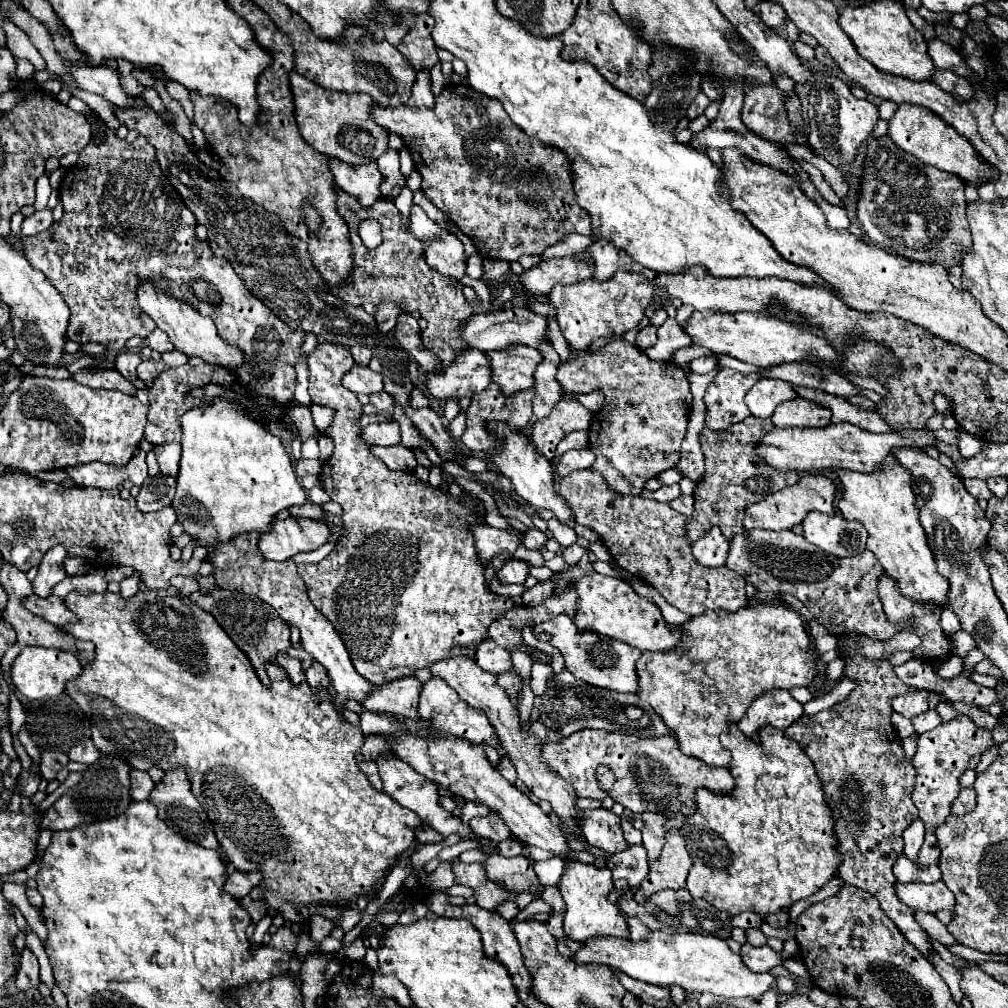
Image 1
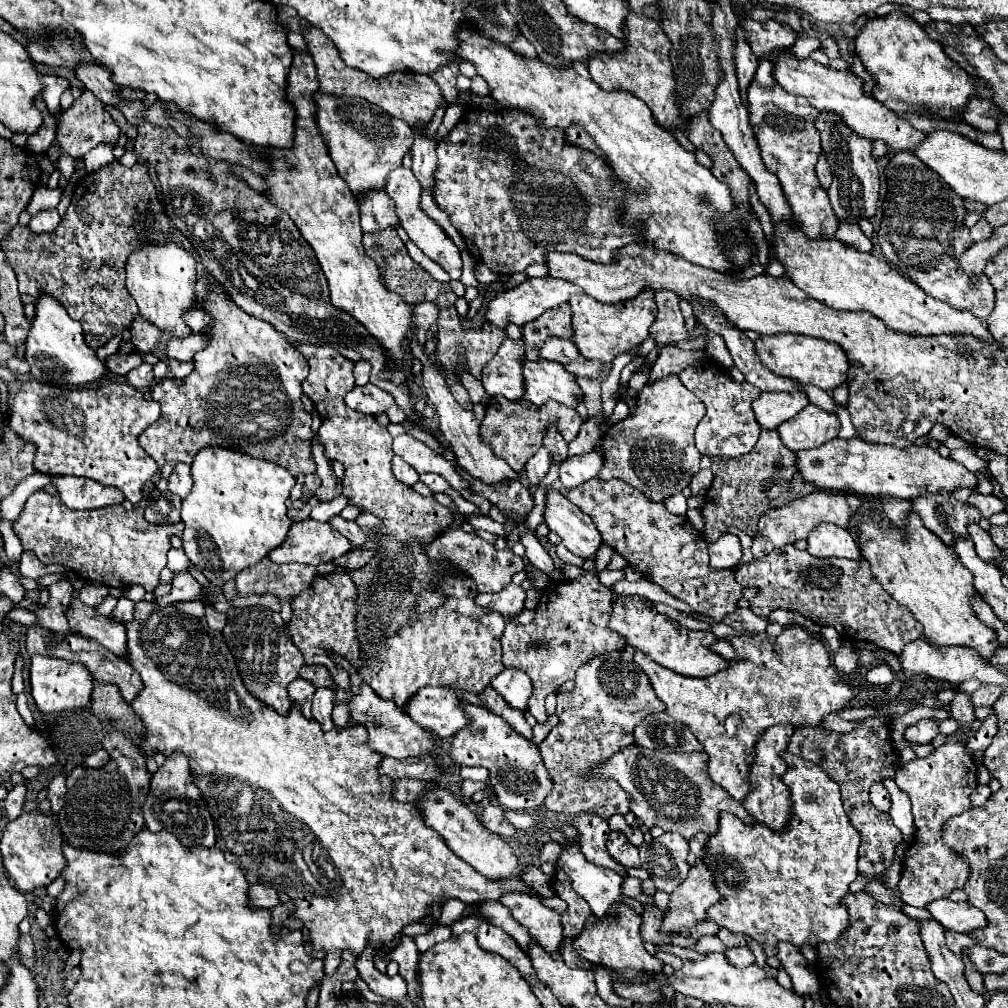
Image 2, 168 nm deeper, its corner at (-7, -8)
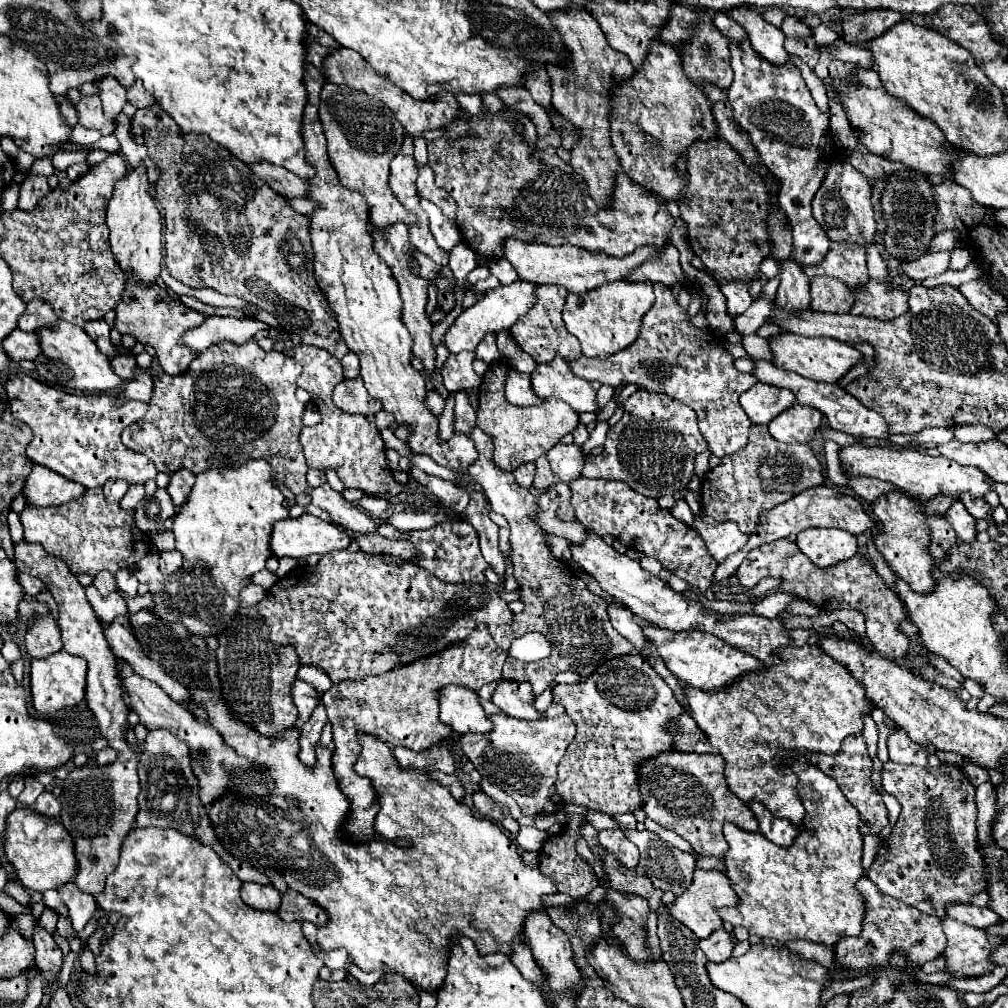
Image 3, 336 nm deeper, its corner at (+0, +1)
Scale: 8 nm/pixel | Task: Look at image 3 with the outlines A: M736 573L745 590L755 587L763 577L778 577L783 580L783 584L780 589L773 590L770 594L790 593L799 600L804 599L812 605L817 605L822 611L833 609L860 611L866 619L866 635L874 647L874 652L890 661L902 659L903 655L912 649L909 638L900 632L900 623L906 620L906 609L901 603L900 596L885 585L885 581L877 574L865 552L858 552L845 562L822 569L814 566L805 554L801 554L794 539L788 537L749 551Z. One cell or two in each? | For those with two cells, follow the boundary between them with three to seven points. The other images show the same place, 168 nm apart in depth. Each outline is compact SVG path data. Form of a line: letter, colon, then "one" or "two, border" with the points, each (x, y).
A: one

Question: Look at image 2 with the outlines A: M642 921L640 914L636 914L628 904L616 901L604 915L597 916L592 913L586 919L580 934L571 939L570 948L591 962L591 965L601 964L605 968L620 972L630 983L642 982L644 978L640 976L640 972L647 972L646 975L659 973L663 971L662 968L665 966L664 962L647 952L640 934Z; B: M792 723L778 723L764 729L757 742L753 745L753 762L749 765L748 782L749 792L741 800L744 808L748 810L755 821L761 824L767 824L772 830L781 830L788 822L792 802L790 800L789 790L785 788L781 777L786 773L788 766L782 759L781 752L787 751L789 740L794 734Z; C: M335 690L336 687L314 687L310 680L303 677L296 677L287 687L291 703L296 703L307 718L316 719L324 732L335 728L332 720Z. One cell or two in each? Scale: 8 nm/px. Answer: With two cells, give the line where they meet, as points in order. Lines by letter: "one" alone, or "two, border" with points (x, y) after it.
A: one
B: one
C: two, border (315, 687), (310, 704), (310, 713), (313, 717)

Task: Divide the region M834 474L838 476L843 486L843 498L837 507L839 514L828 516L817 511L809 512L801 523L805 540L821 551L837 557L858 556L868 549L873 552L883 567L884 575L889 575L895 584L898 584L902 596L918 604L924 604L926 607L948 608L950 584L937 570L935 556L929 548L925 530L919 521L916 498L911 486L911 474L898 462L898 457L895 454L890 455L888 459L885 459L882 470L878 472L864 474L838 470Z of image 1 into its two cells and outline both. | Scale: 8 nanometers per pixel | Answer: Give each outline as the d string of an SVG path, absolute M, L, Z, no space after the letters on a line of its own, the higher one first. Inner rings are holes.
M895 454L890 455L885 459L882 470L878 472L864 474L838 470L834 474L838 476L843 486L843 498L838 503L838 512L845 520L860 522L865 528L868 535L866 549L873 552L883 567L884 575L889 575L895 584L898 584L899 591L905 598L924 604L926 607L948 608L950 584L937 570L935 556L929 548L925 530L919 521L916 498L911 486L911 474L898 462L898 457Z
M813 511L804 516L801 523L803 527L803 536L809 543L817 546L821 551L837 557L853 557L863 553L866 550L867 531L860 522L845 520L843 516L835 513L834 516L828 516L821 512Z

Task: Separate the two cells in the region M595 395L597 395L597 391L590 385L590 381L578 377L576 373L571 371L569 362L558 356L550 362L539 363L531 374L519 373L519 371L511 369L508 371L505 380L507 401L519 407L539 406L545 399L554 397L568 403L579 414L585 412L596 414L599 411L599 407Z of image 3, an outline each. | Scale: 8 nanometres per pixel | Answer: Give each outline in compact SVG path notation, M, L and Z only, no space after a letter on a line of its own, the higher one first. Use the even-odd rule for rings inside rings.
M561 357L539 363L531 373L531 381L533 391L540 398L561 399L579 414L596 414L599 411L595 399L597 391L590 385L590 381L573 373L569 362Z
M515 369L508 371L506 376L505 396L509 403L519 407L539 406L545 401L533 391L531 374L519 373Z

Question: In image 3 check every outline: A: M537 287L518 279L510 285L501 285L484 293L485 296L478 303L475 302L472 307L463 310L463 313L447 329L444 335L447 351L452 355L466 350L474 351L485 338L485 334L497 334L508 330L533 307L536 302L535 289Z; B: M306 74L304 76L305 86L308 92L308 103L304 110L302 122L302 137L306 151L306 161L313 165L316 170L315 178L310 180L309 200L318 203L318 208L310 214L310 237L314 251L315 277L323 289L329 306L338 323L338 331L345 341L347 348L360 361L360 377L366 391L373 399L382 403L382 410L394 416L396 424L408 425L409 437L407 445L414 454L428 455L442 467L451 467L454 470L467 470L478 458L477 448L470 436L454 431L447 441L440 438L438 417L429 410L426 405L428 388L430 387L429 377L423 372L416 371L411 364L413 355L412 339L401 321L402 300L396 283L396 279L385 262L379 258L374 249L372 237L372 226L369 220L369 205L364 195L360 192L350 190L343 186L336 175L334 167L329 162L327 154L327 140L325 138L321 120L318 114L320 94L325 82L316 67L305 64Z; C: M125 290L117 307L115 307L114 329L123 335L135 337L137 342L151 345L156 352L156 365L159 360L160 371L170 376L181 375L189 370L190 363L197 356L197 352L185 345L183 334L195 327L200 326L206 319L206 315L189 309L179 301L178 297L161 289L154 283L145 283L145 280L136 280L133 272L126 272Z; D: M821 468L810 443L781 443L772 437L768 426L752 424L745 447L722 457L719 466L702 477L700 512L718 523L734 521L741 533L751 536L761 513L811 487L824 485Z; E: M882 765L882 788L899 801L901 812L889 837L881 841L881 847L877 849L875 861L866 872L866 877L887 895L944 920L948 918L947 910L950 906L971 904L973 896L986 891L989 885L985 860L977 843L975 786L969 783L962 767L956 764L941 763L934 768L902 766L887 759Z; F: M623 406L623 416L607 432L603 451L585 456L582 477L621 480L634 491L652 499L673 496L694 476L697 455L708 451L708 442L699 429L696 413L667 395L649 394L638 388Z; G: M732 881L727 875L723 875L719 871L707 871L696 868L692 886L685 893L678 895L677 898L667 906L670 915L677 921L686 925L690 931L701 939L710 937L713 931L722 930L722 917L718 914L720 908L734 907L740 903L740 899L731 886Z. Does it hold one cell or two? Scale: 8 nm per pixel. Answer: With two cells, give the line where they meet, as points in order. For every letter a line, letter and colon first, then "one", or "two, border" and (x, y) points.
A: one
B: one
C: one
D: one
E: one
F: one
G: one

